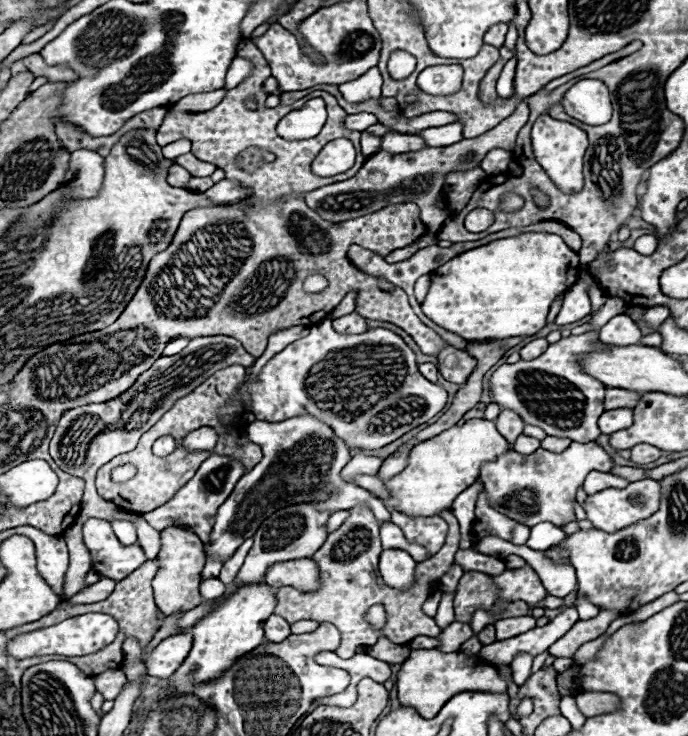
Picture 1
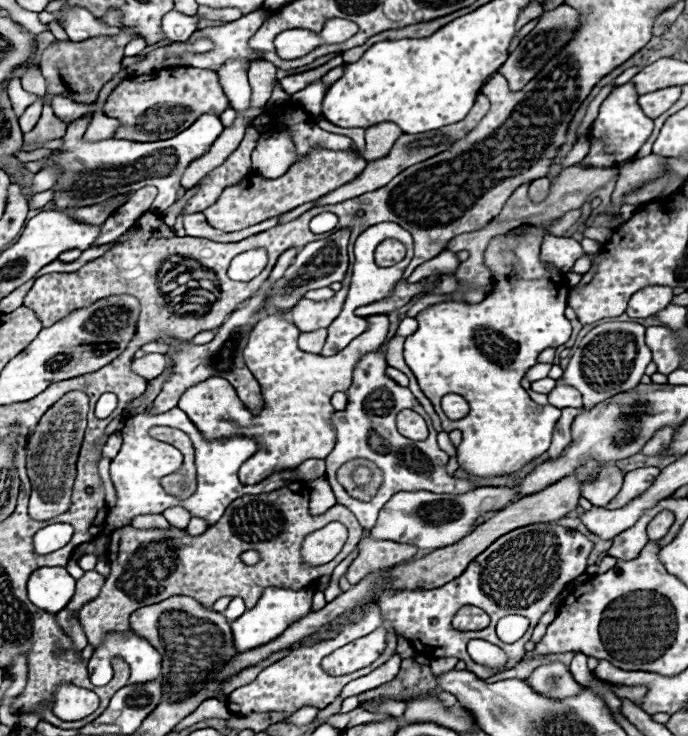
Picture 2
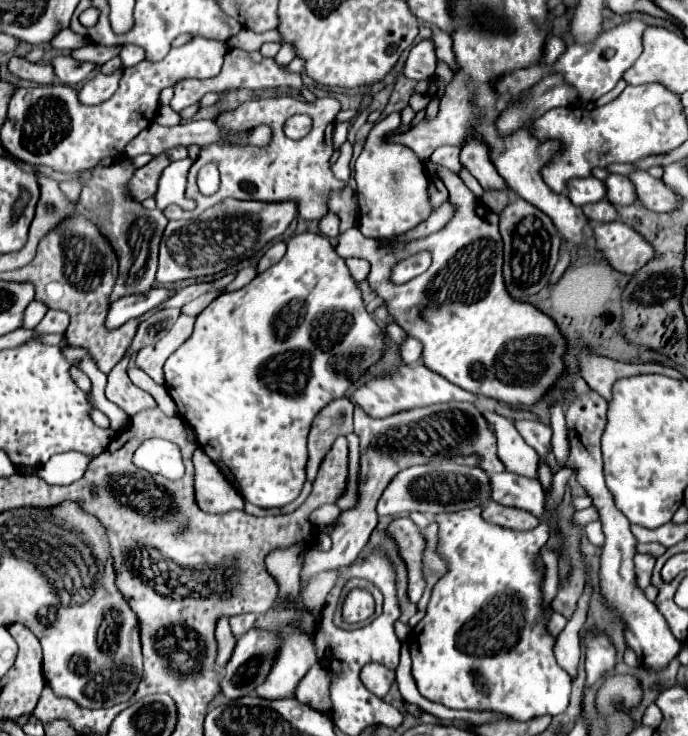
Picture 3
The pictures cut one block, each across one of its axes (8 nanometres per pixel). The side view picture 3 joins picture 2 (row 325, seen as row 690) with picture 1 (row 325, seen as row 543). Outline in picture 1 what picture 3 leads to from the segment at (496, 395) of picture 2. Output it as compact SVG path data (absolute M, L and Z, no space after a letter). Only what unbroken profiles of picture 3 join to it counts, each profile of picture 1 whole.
M526 232L468 250L436 268L422 312L468 342L532 336L546 326L550 304L576 284L578 254L556 234Z

